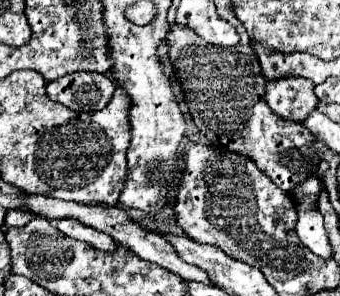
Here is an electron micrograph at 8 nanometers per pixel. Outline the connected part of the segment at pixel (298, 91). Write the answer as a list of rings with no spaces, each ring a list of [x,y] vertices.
[[[285,78],[267,82],[265,100],[269,108],[285,120],[305,120],[307,114],[317,106],[313,94],[313,82],[305,78]]]

